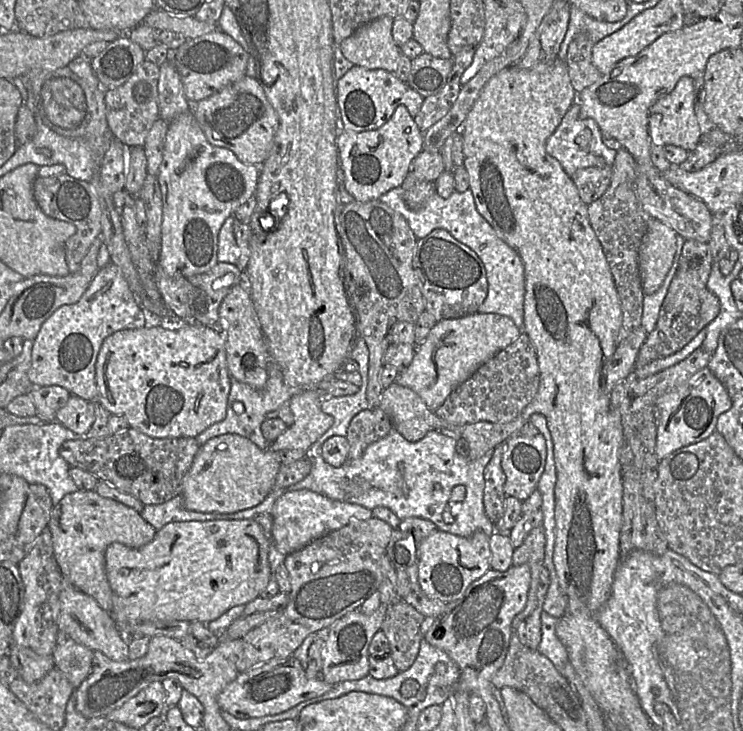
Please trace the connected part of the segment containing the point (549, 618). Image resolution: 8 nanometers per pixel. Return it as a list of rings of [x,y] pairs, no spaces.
[[[541,613],[541,641],[537,650],[549,658],[556,668],[562,672],[564,665],[568,662],[568,653],[556,635],[555,626],[558,619],[549,613]]]

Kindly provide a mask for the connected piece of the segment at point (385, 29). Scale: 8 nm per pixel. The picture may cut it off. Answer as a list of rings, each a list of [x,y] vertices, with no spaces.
[[[386,15],[360,26],[340,44],[342,54],[354,66],[395,73],[401,48],[392,35],[394,19]]]

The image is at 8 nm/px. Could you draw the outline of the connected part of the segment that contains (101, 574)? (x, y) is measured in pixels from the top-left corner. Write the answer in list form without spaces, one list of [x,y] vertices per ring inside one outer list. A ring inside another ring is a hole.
[[[94,490],[66,494],[58,504],[53,505],[47,530],[51,533],[54,557],[65,580],[73,588],[94,598],[109,613],[113,606],[113,592],[105,571],[107,547],[112,543],[121,543],[131,548],[140,548],[151,542],[157,532],[139,512],[113,499],[104,498]]]

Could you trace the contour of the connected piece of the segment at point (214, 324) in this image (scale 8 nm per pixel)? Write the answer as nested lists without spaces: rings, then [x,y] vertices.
[[[218,262],[209,271],[191,276],[187,279],[190,283],[189,305],[191,309],[191,317],[195,324],[219,331],[220,305],[231,289],[234,286],[239,285],[243,280],[244,274],[246,274],[246,272],[241,271],[235,264]]]

